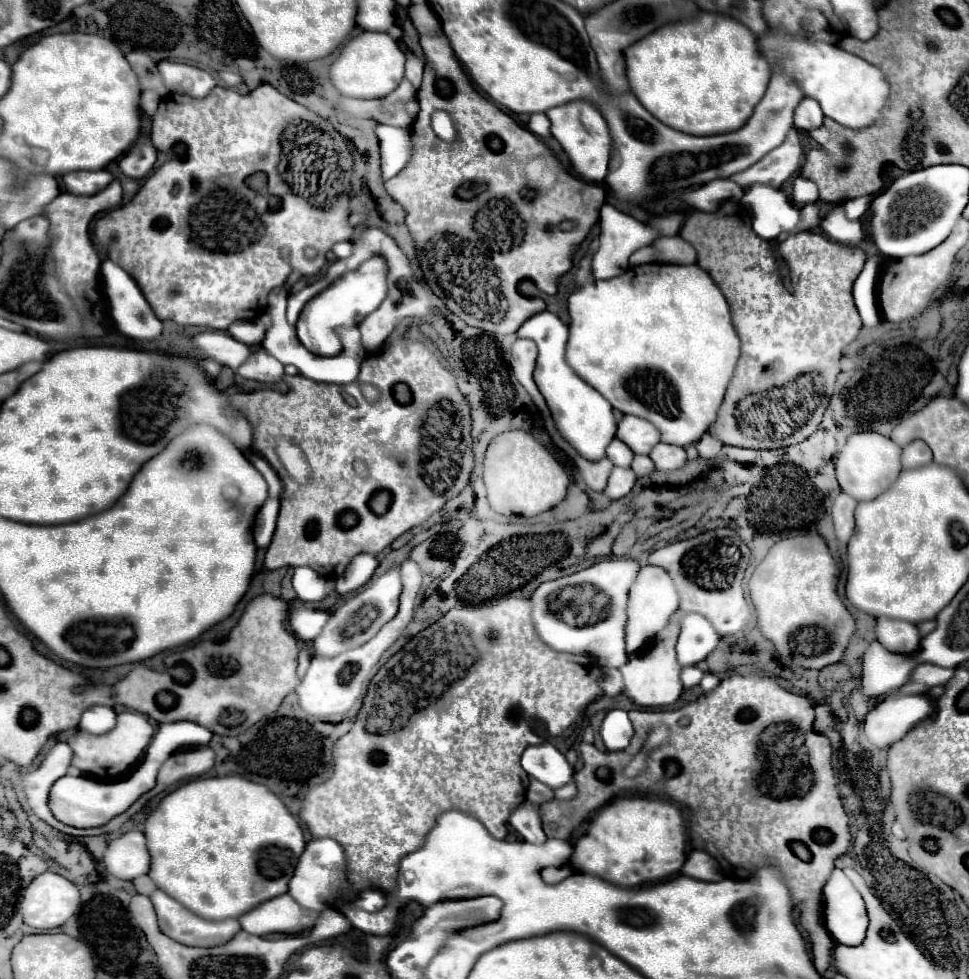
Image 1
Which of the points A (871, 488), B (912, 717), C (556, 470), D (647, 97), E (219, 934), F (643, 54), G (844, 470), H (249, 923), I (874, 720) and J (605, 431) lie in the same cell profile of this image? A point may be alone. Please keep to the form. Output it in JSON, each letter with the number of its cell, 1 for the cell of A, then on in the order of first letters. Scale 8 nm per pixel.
{"A":1,"B":2,"C":3,"D":4,"E":5,"F":4,"G":1,"H":6,"I":2,"J":7}

